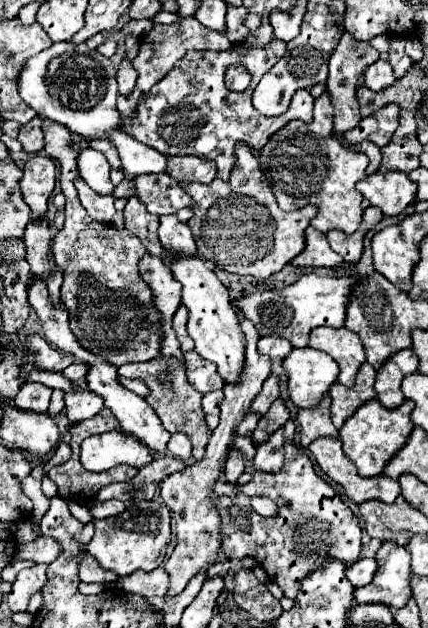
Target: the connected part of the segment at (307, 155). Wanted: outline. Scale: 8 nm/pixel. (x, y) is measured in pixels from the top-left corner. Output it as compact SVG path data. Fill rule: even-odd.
M327 90L315 102L313 122L289 122L289 126L273 134L271 142L261 150L259 160L283 210L299 210L307 204L315 204L319 216L311 226L323 234L331 230L353 234L359 228L365 208L363 196L355 184L367 176L365 168L369 166L369 158L353 148L345 148L337 138L333 138L333 106Z

